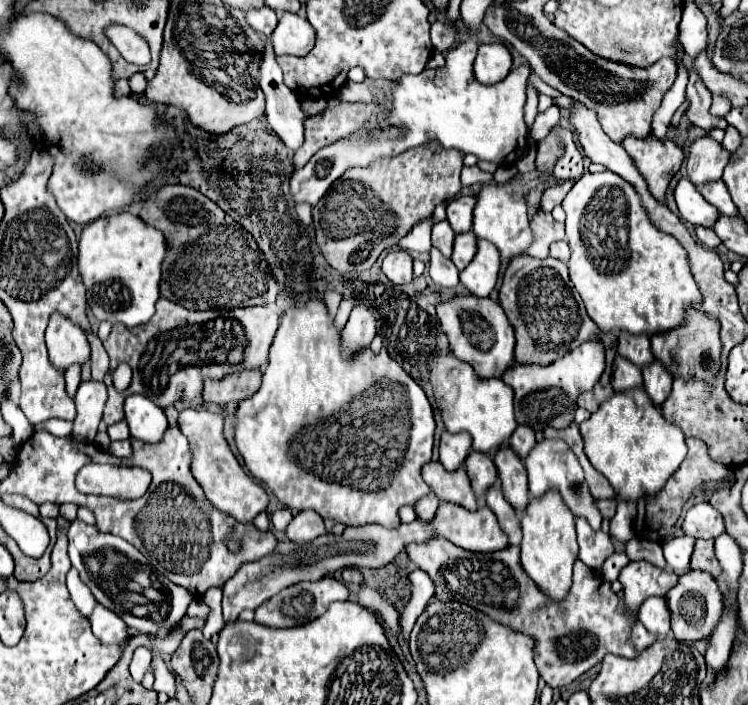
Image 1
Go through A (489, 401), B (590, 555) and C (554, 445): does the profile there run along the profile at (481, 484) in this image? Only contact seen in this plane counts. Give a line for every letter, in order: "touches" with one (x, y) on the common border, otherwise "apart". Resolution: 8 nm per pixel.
A: touches (482, 452)
B: apart
C: apart

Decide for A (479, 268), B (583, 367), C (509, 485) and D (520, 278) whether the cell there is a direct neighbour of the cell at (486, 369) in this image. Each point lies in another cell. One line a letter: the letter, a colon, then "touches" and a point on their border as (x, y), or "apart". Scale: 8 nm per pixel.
A: touches (476, 295)
B: touches (507, 369)
C: apart
D: touches (512, 328)

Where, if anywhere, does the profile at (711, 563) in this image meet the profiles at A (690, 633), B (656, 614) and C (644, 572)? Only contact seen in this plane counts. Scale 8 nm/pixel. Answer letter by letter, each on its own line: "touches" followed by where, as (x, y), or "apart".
A: touches (705, 571)
B: apart
C: apart

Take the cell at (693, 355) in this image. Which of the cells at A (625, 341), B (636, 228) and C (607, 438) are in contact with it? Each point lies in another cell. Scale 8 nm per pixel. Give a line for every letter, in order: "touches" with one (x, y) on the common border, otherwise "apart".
A: touches (650, 347)
B: touches (673, 328)
C: touches (664, 366)

